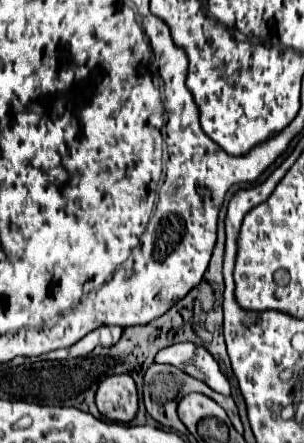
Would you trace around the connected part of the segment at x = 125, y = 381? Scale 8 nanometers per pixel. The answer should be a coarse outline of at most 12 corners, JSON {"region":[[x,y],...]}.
{"region":[[129,375],[99,383],[95,403],[111,421],[129,423],[137,389]]}

